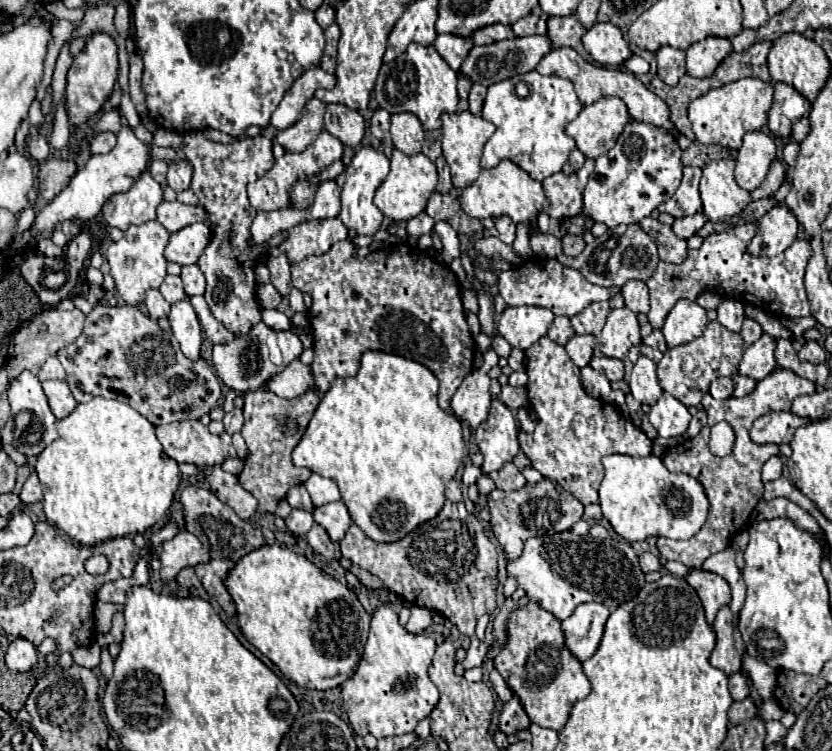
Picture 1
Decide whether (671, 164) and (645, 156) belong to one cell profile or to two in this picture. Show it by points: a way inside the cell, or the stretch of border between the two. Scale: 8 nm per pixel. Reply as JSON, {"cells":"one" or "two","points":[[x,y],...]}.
{"cells":"one","points":[[658,161]]}

